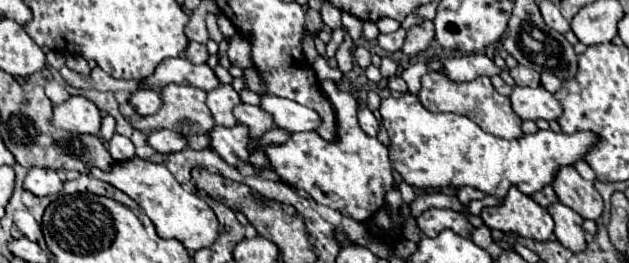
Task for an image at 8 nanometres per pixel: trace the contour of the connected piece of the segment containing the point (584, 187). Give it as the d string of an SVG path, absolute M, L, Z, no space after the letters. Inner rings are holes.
M561 166L551 186L559 202L573 208L581 218L595 220L603 212L603 198L599 198L593 182L583 180L573 166Z

